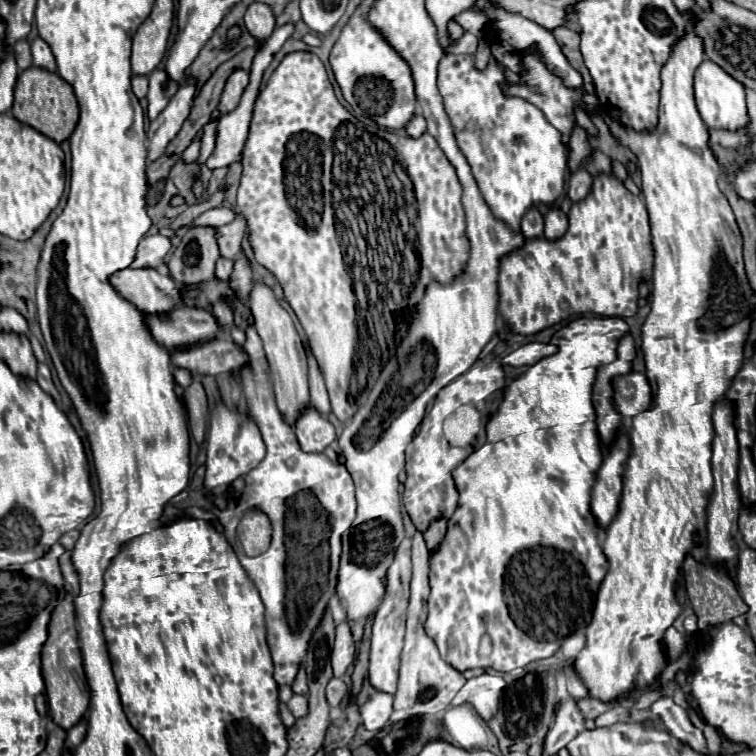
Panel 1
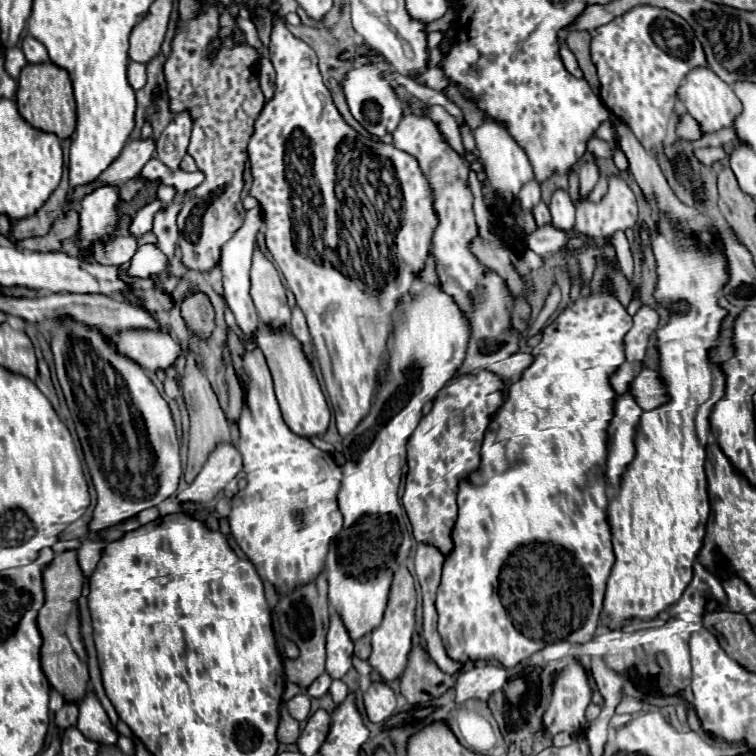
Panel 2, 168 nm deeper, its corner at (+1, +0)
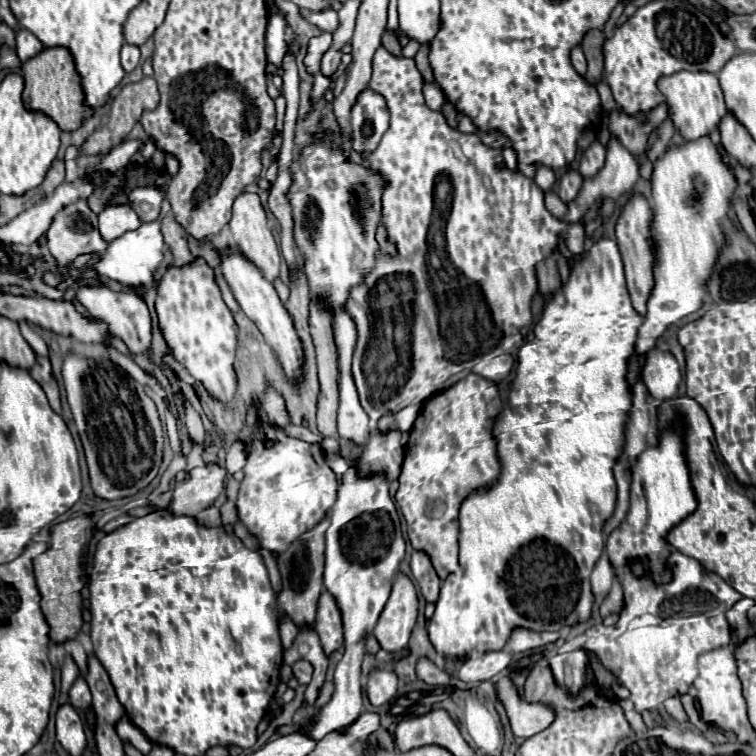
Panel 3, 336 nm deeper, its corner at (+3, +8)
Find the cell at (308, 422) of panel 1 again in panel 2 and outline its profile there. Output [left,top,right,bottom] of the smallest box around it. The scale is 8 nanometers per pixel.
[256,327,330,439]

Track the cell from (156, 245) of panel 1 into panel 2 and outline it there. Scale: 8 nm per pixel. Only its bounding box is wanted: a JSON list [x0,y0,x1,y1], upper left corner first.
[88,235,138,267]

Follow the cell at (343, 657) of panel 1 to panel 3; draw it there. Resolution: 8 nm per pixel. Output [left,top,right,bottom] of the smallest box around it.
[316,589,344,655]

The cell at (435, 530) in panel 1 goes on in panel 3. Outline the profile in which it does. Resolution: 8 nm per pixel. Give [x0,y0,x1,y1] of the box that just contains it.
[410,551,440,603]

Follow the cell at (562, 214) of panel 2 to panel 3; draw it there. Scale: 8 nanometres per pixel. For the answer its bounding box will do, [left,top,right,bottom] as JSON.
[560,171,584,203]

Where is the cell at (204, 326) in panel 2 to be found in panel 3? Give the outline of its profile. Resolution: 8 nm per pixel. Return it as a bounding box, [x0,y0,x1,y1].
[160,215,194,265]

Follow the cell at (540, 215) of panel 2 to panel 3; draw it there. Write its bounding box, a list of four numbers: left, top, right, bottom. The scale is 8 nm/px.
[546,191,566,217]

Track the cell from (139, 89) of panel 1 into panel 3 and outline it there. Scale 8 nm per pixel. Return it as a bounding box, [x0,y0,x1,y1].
[120,43,140,71]

